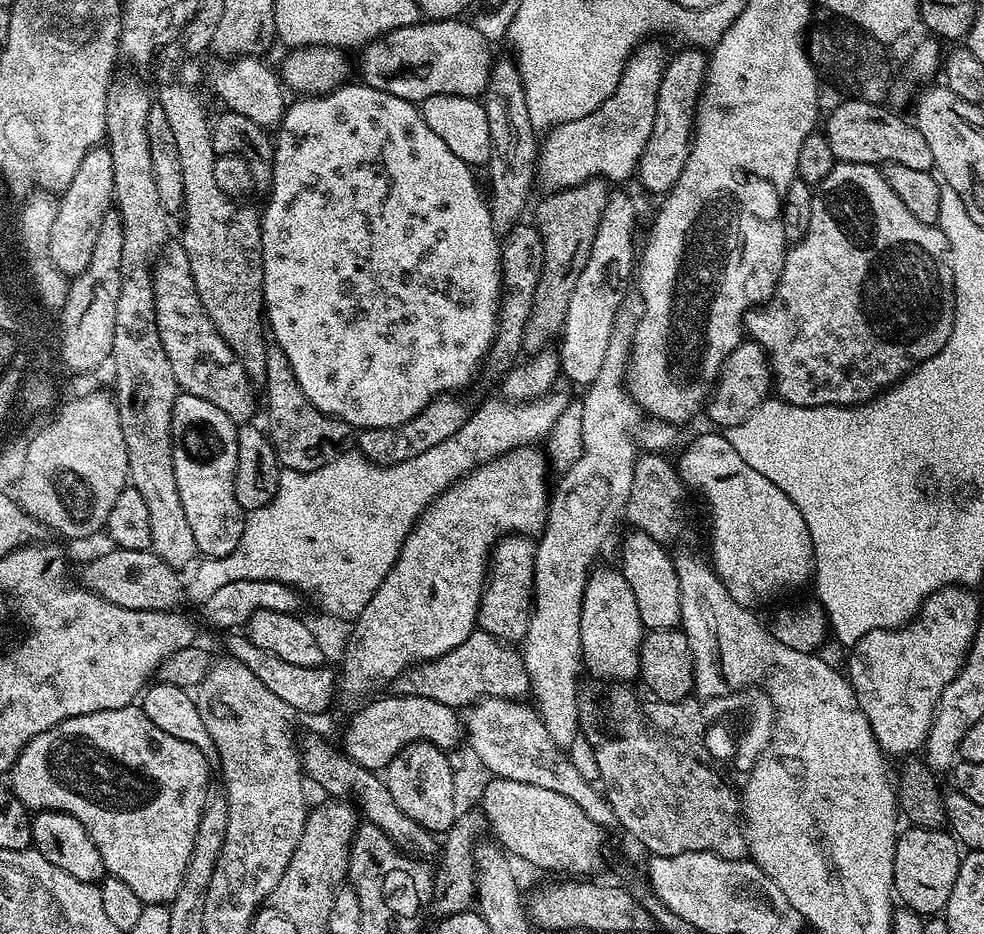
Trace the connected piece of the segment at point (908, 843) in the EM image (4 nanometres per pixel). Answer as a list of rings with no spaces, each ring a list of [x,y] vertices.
[[[905,827],[896,837],[894,854],[894,878],[892,886],[899,903],[912,908],[921,916],[928,918],[940,914],[948,907],[950,890],[958,878],[962,848],[951,831],[939,828]]]

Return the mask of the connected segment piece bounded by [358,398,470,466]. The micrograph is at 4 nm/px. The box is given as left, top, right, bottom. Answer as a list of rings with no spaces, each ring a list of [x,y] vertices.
[[[437,398],[417,416],[410,418],[410,422],[397,428],[373,428],[361,431],[358,436],[359,451],[367,460],[385,466],[418,458],[418,454],[426,454],[426,450],[438,446],[438,442],[446,442],[446,438],[458,434],[460,427],[468,421],[470,408],[456,399],[460,398]]]

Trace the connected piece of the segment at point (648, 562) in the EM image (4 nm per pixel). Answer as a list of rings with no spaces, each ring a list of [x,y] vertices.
[[[639,530],[629,531],[624,540],[624,553],[619,563],[626,582],[630,582],[630,591],[634,594],[634,603],[638,605],[638,618],[642,618],[648,632],[680,628],[682,618],[682,598],[678,590],[678,574],[674,570],[674,559],[663,543],[650,538]]]

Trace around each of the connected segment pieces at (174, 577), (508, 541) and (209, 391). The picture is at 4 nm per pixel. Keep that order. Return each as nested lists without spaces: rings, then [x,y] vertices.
[[[116,546],[112,550],[94,557],[81,570],[79,583],[83,587],[106,598],[106,602],[114,602],[114,606],[122,606],[126,610],[166,612],[177,607],[180,592],[182,596],[181,573],[177,569],[149,549],[134,550]]]
[[[505,536],[496,545],[490,556],[490,575],[484,586],[484,593],[480,595],[480,609],[476,615],[479,631],[490,634],[494,638],[505,642],[520,642],[528,633],[530,618],[532,617],[532,602],[534,590],[534,566],[536,565],[536,540],[530,536]]]
[[[169,243],[155,257],[150,275],[158,334],[162,338],[162,350],[166,350],[166,358],[170,358],[170,370],[174,370],[177,389],[194,398],[206,398],[206,402],[218,406],[218,410],[237,426],[249,423],[256,412],[253,381],[248,379],[248,371],[218,334],[214,322],[210,322],[196,293],[194,274],[190,274],[190,258],[186,258],[183,243]]]

